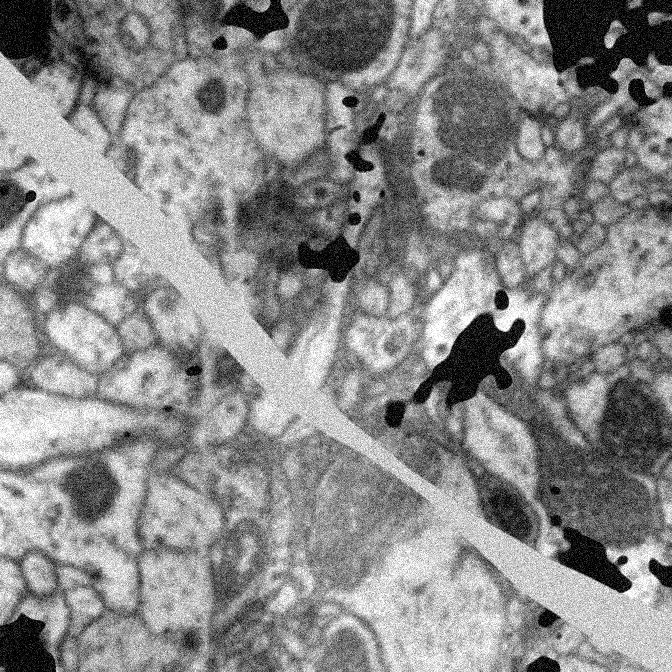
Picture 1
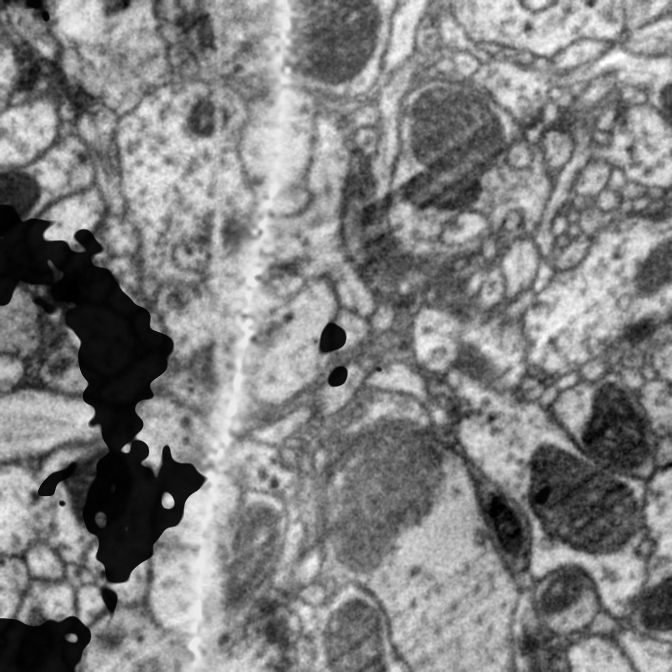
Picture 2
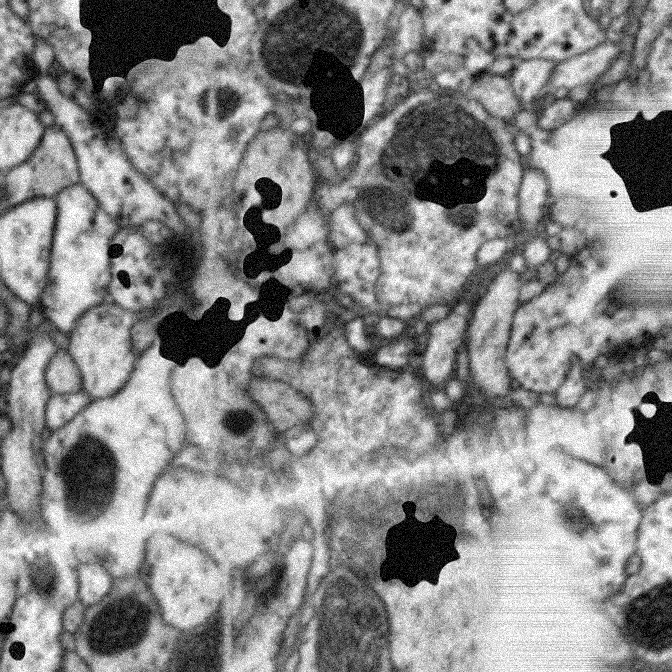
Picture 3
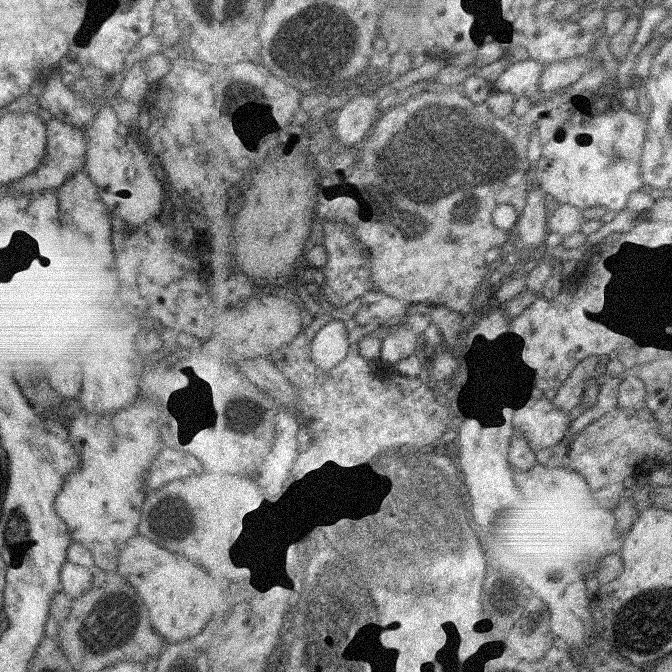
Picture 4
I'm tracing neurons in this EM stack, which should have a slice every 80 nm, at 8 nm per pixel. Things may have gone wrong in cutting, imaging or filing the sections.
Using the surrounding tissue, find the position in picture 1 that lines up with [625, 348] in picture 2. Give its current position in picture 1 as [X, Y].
[636, 342]

